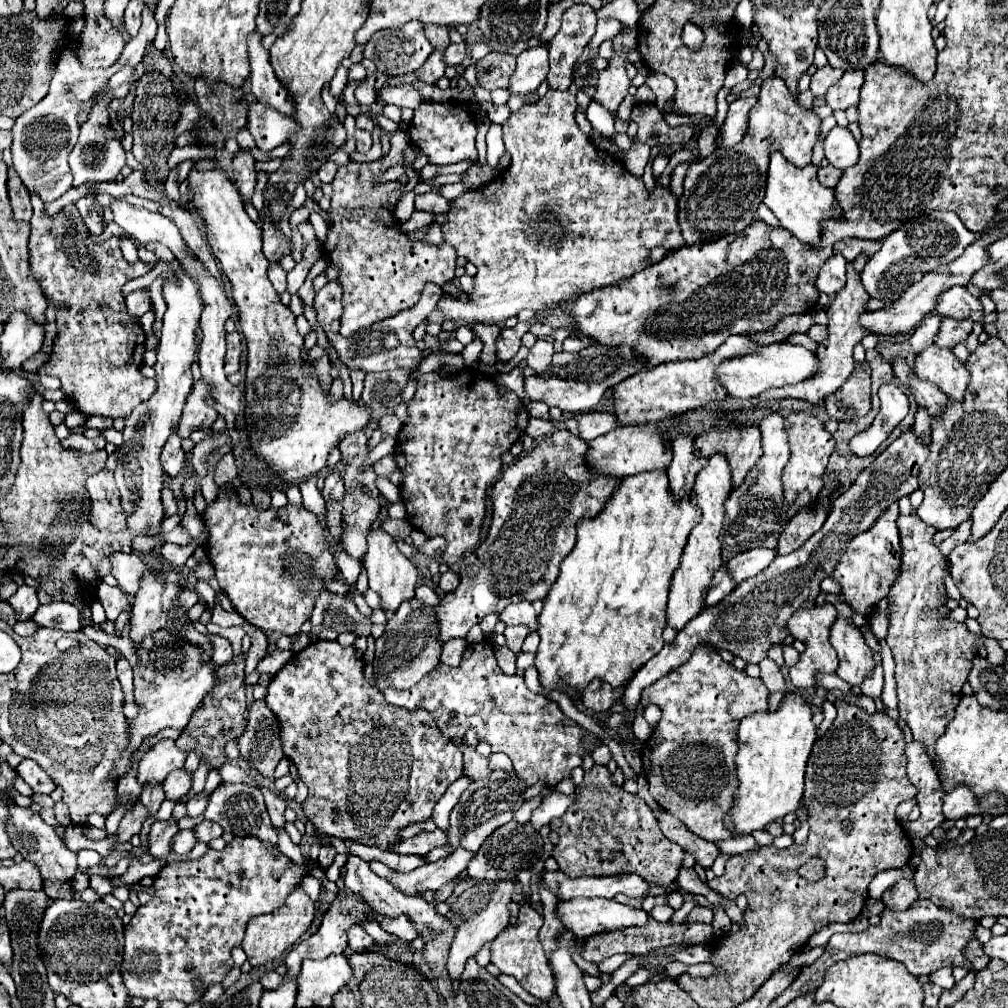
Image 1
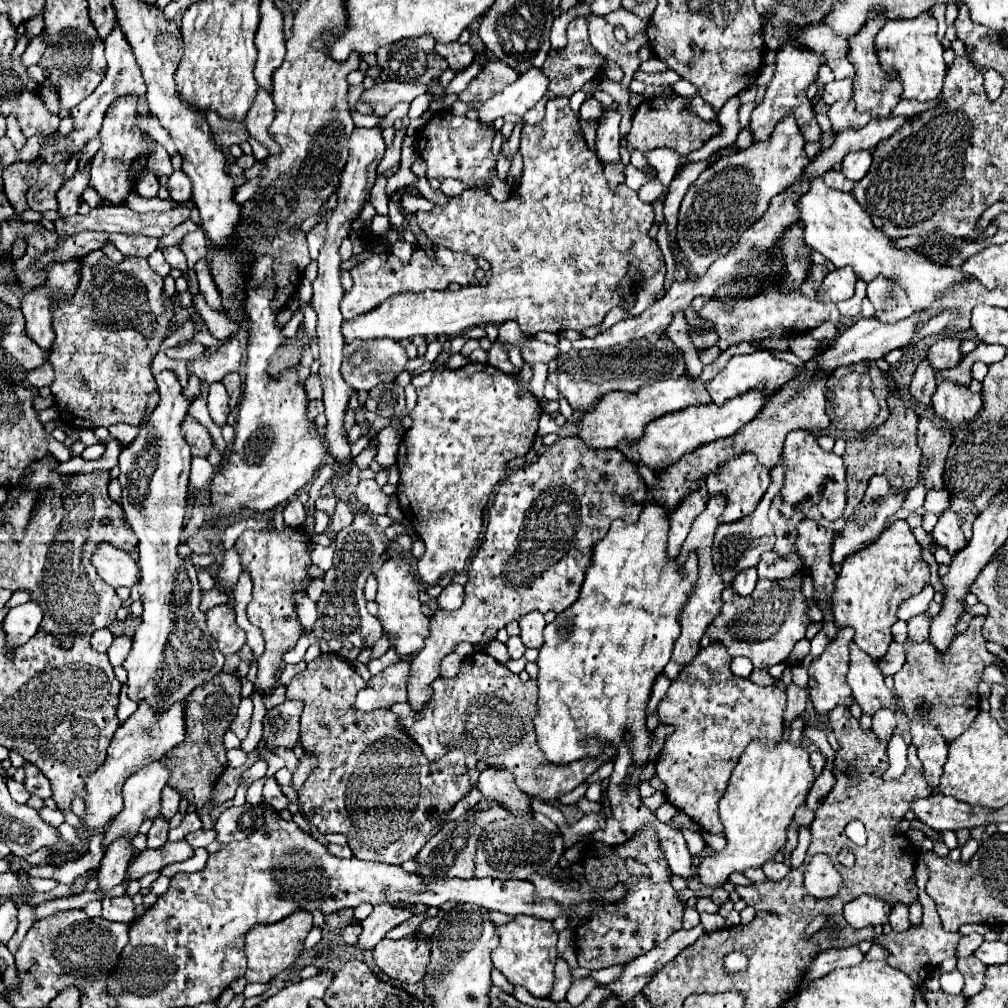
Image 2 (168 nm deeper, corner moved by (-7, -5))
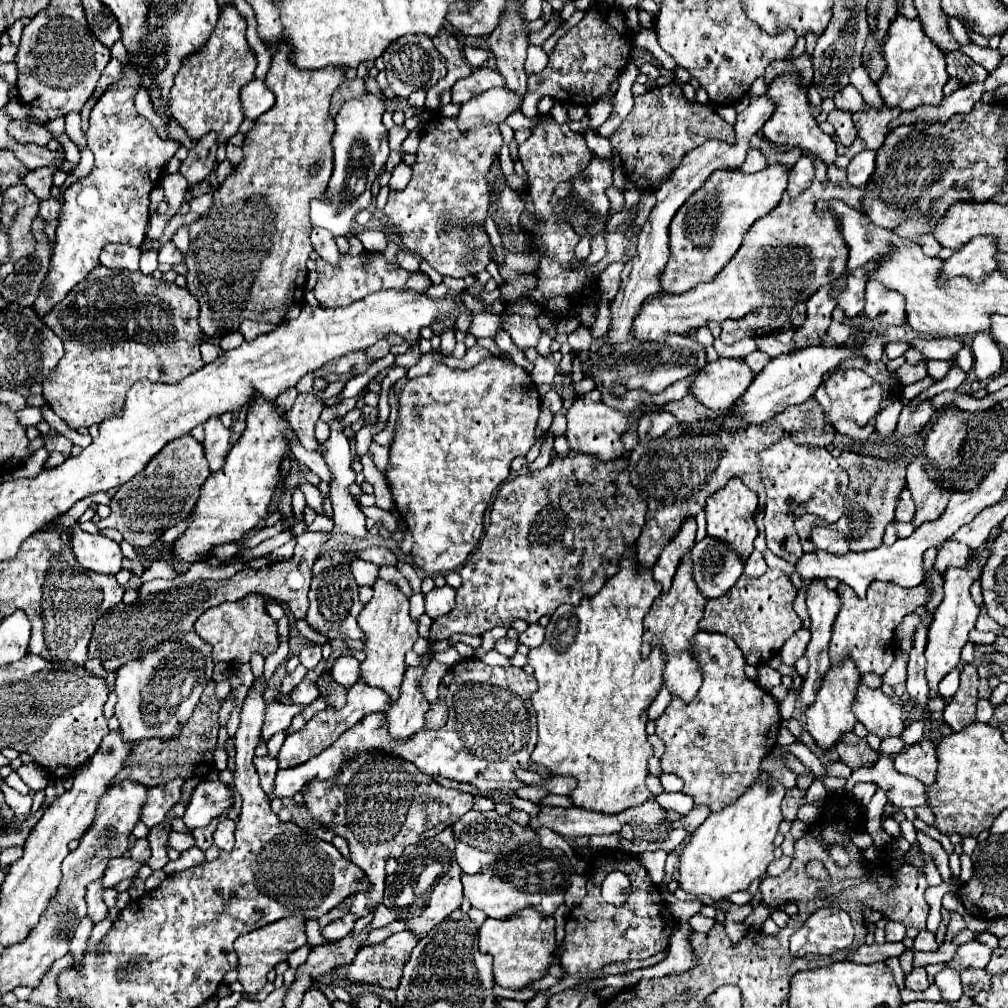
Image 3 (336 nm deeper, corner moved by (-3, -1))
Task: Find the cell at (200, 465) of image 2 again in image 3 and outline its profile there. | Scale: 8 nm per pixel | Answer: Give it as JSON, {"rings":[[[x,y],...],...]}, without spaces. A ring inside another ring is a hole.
{"rings":[[[210,417],[204,423],[206,439],[204,439],[204,453],[208,459],[210,471],[216,471],[224,465],[224,457],[230,449],[230,431],[222,425],[220,417]]]}

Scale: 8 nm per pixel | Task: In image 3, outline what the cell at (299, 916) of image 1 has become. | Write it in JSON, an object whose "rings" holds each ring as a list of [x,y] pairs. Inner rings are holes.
{"rings":[[[286,917],[276,923],[268,923],[266,927],[254,929],[250,933],[242,933],[234,941],[234,951],[238,953],[238,981],[244,985],[246,993],[256,993],[266,985],[266,975],[280,963],[286,961],[292,951],[306,943],[304,919],[302,917]]]}

